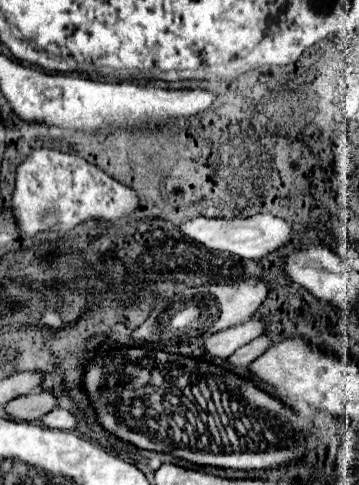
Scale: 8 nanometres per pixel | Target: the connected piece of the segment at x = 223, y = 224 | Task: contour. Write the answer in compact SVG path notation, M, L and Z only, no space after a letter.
M254 214L250 218L190 218L186 222L182 222L178 226L178 230L186 236L190 236L192 240L204 244L206 248L212 250L226 250L232 252L240 258L262 258L274 250L278 250L280 246L284 246L286 242L290 242L292 238L292 228L288 226L288 222L284 222L282 218L276 218L272 214Z

